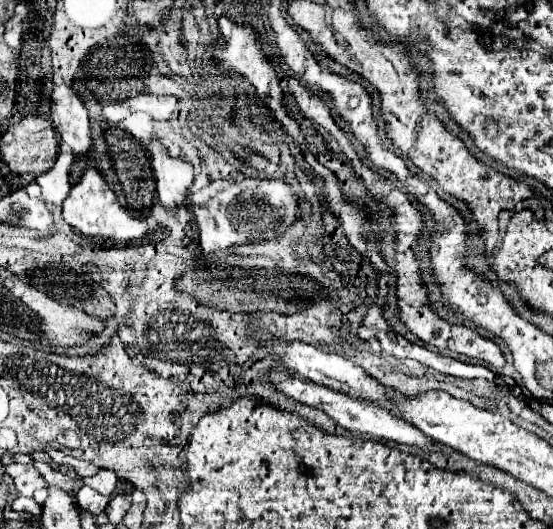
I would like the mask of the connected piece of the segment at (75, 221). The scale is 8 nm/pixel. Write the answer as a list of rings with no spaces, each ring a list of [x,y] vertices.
[[[94,167],[86,169],[80,177],[80,183],[70,189],[70,193],[62,205],[62,217],[70,227],[74,227],[74,231],[80,231],[80,235],[84,235],[84,237],[90,237],[90,239],[100,237],[100,239],[110,239],[110,241],[118,241],[118,243],[142,237],[148,229],[146,221],[128,215],[120,207],[116,195],[106,185],[100,171]]]

